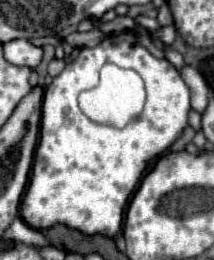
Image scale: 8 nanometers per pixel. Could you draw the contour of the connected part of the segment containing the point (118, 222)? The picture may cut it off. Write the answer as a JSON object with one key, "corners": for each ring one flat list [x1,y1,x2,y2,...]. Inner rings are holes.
{"corners":[[124,31,106,35,92,49,82,47,78,59,44,89,42,107,40,143,30,185,20,207,22,219,34,229,48,229,60,223,86,235,114,237,122,227,124,207,148,163,166,153,188,125,190,91,172,63,156,59,144,45,140,45,132,31],[106,61,138,71,146,83,148,97,144,111,124,129,96,125,78,113,78,93,90,89,90,81,98,77,98,69,102,69]]}

